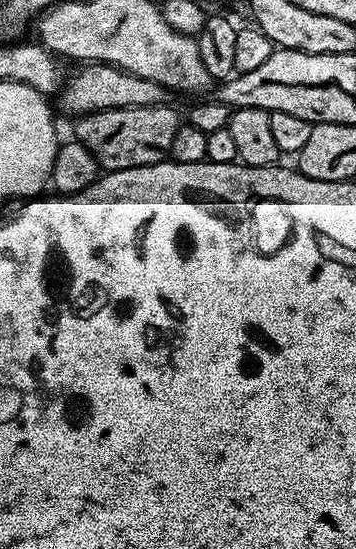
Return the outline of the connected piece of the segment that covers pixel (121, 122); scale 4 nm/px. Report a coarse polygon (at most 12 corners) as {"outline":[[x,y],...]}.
{"outline":[[168,103],[77,116],[101,170],[165,160],[182,117]]}

